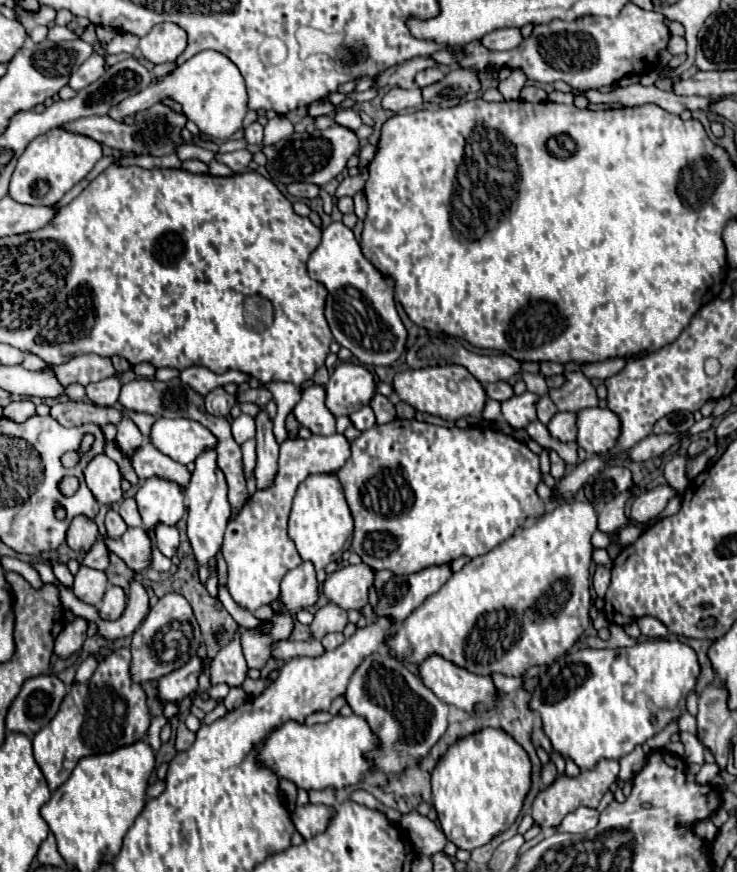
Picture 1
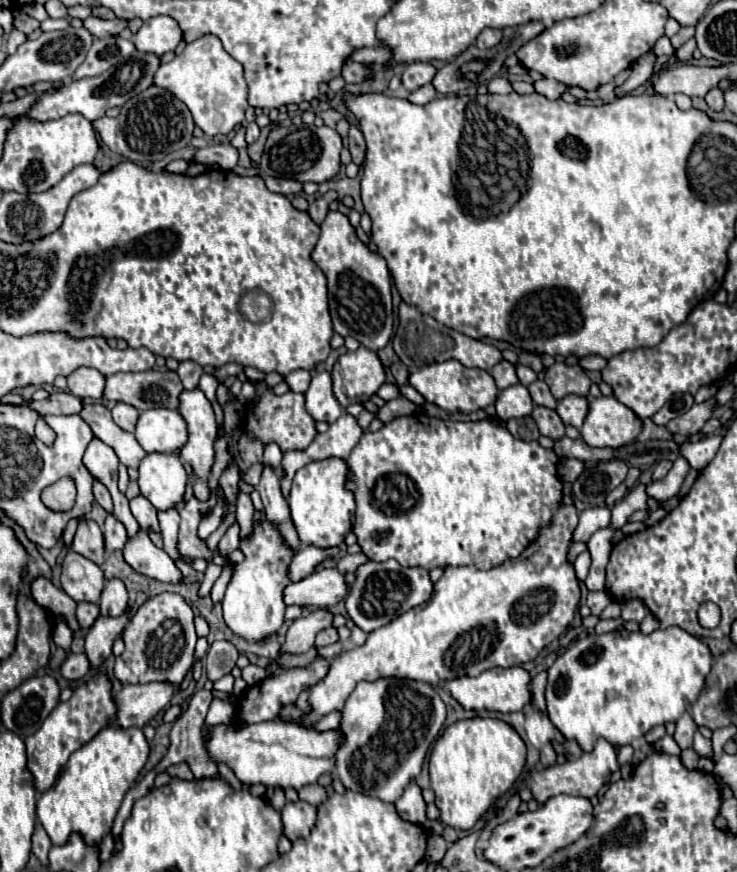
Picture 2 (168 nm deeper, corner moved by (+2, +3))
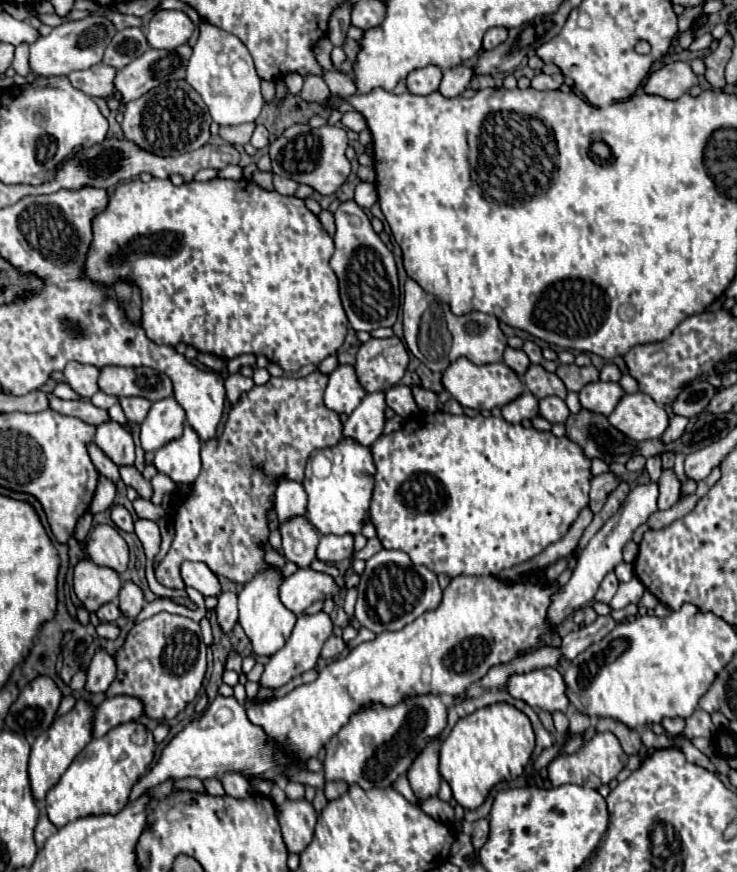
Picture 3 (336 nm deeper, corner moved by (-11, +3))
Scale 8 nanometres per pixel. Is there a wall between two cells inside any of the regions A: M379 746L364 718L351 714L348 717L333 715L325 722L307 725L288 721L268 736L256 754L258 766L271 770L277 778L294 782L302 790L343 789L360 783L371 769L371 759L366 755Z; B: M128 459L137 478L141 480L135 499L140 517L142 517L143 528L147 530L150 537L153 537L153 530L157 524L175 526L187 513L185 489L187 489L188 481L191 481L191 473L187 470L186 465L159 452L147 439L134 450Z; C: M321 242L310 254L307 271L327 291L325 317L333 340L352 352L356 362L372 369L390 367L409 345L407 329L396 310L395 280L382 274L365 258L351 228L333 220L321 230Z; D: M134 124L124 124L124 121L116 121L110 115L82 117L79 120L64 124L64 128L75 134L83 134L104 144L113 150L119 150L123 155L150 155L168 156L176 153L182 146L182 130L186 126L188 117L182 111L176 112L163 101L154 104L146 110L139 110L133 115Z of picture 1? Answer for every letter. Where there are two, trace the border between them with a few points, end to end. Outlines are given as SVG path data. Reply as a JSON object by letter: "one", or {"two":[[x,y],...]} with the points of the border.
{"A":"one","B":{"two":[[141,480],[146,477],[159,476],[175,481],[184,489]]},"C":"one","D":"one"}

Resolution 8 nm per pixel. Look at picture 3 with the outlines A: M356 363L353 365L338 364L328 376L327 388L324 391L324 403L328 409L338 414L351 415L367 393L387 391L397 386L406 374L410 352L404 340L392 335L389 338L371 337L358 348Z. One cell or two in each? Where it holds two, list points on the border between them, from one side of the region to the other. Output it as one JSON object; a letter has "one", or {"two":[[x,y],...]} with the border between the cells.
{"A":{"two":[[354,365],[358,382],[367,392]]}}

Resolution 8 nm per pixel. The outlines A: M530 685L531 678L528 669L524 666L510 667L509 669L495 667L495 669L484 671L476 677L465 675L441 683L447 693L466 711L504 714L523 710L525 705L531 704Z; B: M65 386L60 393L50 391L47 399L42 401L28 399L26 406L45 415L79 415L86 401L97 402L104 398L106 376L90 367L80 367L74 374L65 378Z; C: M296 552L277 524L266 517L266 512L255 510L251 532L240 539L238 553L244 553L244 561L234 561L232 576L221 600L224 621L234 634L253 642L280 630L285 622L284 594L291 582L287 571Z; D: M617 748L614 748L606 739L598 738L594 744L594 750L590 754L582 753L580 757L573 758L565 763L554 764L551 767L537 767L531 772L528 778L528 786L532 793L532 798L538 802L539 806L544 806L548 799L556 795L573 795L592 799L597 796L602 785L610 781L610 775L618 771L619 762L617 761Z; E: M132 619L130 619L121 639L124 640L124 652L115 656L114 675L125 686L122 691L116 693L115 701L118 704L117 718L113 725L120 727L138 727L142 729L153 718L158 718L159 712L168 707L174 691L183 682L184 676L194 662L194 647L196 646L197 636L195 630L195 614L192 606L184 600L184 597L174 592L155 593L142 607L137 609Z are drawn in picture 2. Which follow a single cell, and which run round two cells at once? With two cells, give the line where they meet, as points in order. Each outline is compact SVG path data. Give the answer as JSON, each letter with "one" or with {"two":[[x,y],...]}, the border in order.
{"A":"one","B":{"two":[[65,390],[75,395],[85,401]]},"C":"one","D":"one","E":{"two":[[125,684],[168,680],[177,687]]}}

